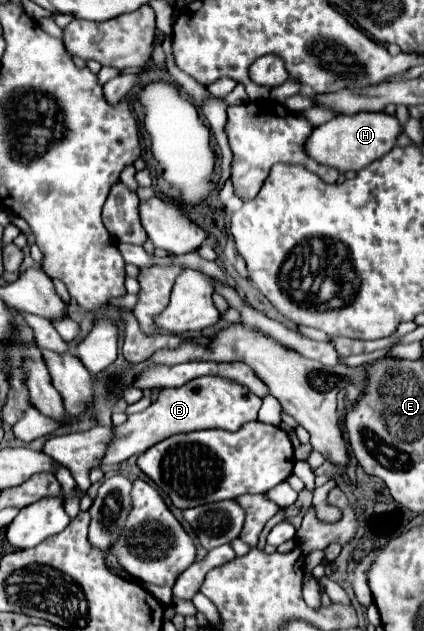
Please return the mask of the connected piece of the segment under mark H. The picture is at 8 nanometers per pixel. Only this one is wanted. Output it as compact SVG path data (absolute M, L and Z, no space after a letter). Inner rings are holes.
M358 112L352 116L338 116L314 128L312 136L306 140L306 152L314 160L332 166L338 172L346 172L346 170L358 172L370 162L386 156L396 146L396 140L402 134L402 130L404 128L398 122L398 118L384 112Z

